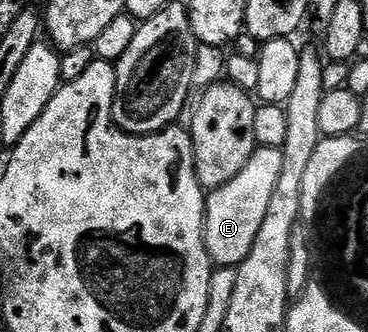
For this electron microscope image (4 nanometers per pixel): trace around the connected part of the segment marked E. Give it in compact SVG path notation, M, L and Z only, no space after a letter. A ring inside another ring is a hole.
M257 146L256 152L246 161L242 173L234 181L209 190L204 205L204 241L208 255L216 267L240 266L240 262L250 253L258 229L262 229L262 220L266 217L266 208L270 205L270 196L274 185L278 185L278 176L282 173L283 150L279 147Z

